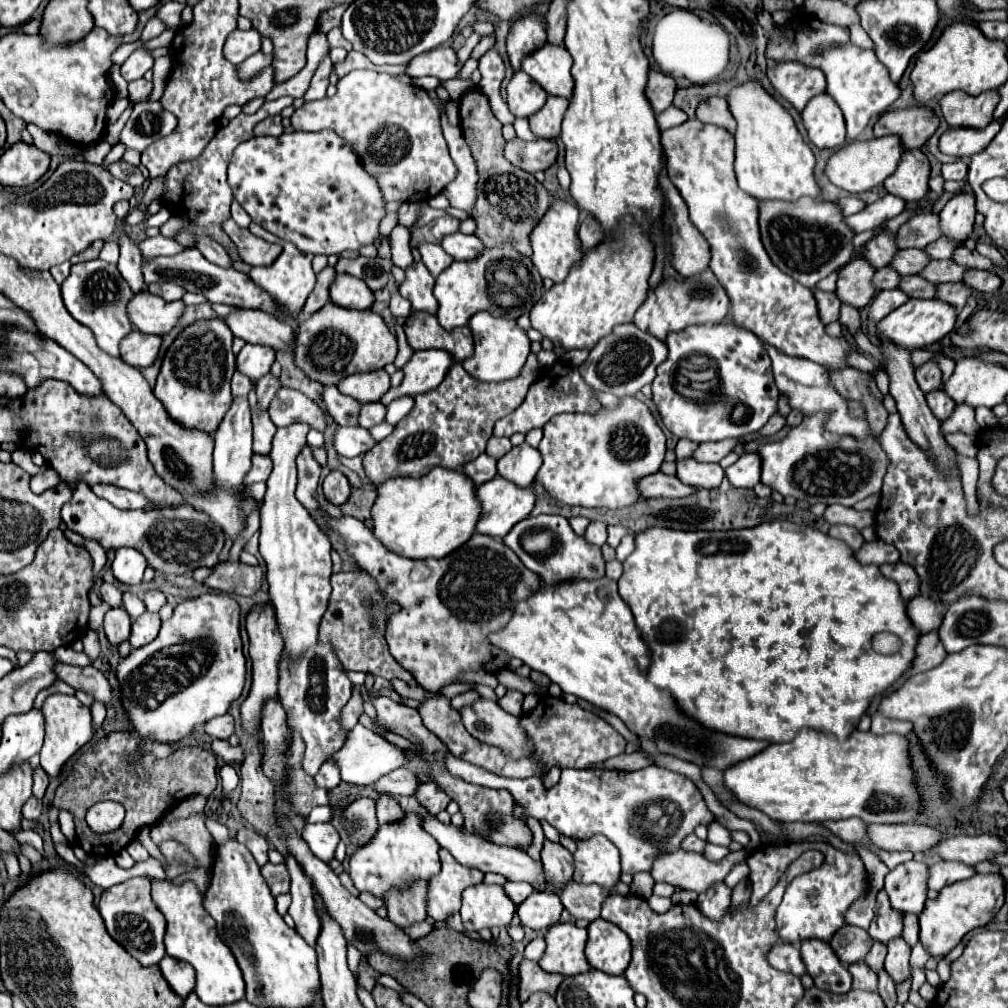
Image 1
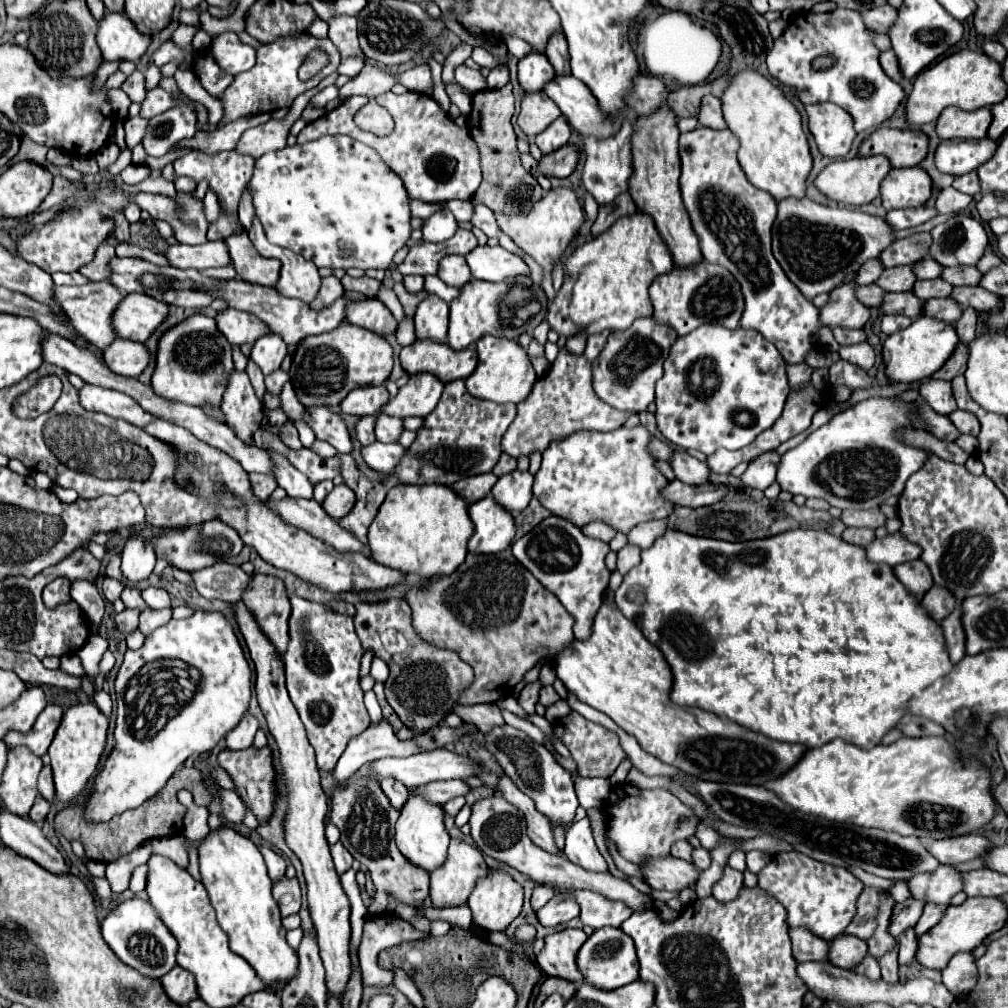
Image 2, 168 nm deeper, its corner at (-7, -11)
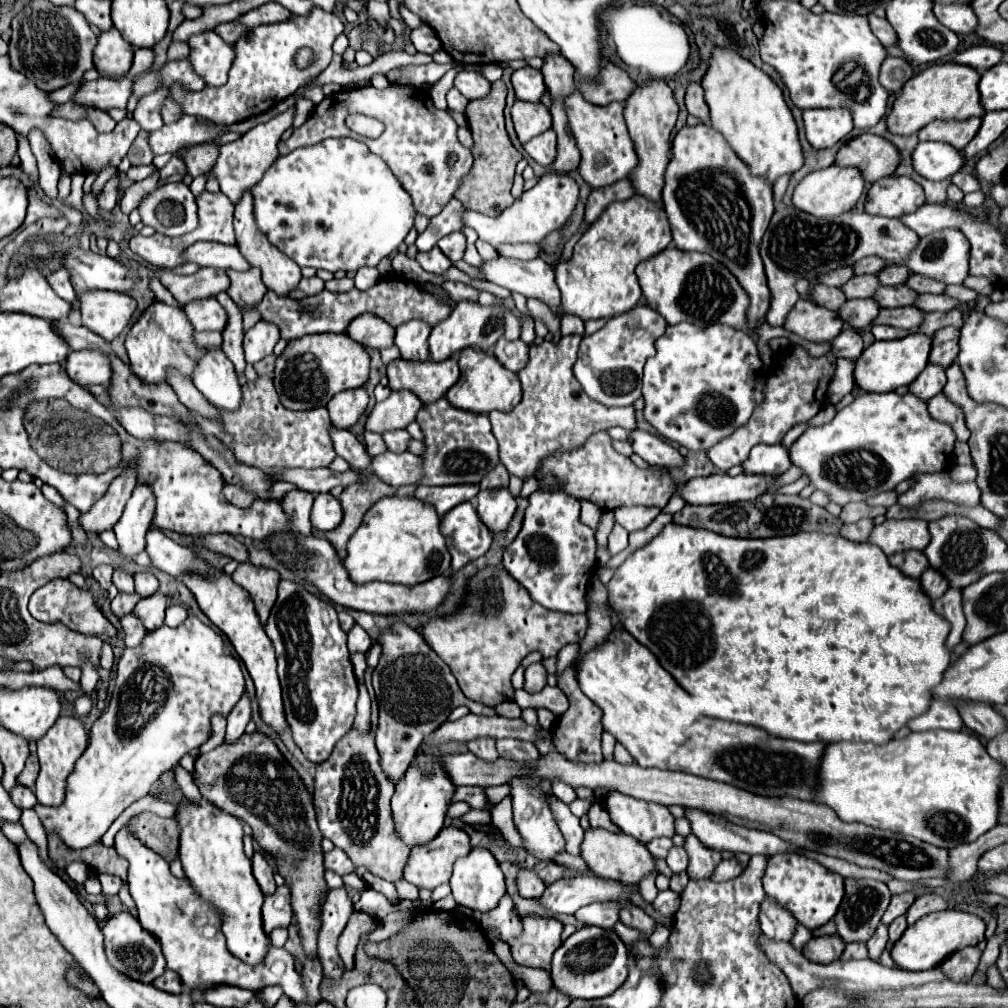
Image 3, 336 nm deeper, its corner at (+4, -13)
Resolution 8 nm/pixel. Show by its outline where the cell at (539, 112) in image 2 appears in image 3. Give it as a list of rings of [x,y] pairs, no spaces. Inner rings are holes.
[[[516,100],[516,104],[512,106],[512,120],[514,120],[518,140],[522,144],[552,128],[552,116],[542,102],[532,104],[532,102]]]

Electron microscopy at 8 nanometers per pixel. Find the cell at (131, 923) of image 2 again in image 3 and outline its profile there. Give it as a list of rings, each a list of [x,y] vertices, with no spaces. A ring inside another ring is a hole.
[[[118,912],[116,916],[108,918],[106,924],[102,926],[102,932],[104,932],[104,948],[106,948],[108,962],[122,974],[150,984],[154,978],[158,978],[164,972],[166,962],[164,962],[164,956],[162,956],[156,936],[150,934],[148,930],[144,930],[132,914]]]

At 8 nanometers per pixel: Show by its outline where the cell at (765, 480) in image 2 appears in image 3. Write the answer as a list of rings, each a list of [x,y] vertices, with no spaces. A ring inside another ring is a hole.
[[[760,444],[752,448],[750,458],[742,466],[748,474],[782,474],[792,466],[790,450],[782,444]]]

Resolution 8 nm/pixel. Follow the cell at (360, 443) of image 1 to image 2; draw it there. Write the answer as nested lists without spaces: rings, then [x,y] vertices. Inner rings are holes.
[[[373,442],[369,446],[361,448],[361,456],[365,464],[381,474],[389,474],[391,466],[399,462],[399,458],[405,454],[405,448],[401,444],[383,444],[383,442]]]

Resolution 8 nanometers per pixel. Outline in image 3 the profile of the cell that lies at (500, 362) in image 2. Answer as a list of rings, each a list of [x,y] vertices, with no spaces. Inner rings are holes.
[[[464,348],[460,352],[458,366],[460,366],[460,380],[446,392],[446,400],[452,406],[478,414],[490,414],[492,410],[508,412],[522,400],[518,376],[506,370],[492,354],[484,354],[476,348]]]

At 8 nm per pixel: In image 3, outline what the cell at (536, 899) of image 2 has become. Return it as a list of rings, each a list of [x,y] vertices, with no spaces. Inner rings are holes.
[[[522,868],[518,872],[516,886],[518,886],[520,896],[524,896],[524,898],[540,898],[544,894],[544,888],[546,888],[546,884],[540,880],[540,876],[528,868]]]

